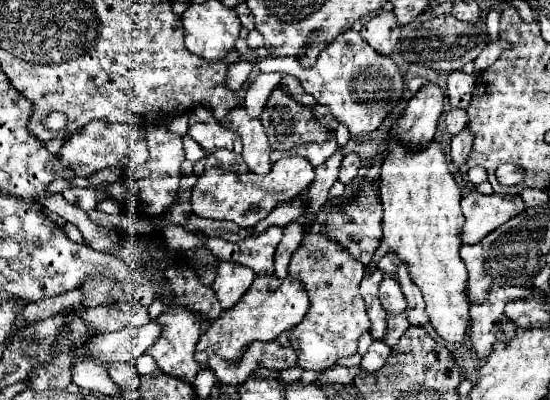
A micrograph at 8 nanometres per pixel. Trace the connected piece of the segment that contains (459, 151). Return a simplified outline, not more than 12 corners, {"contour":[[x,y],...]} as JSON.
{"contour":[[468,127],[452,137],[454,165],[466,163],[474,133]]}

